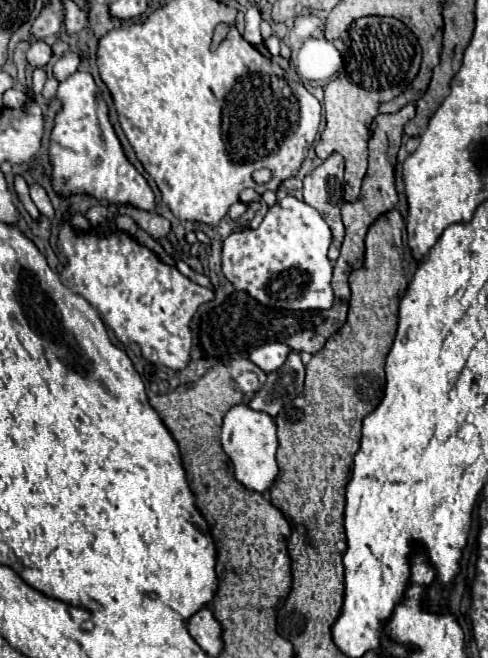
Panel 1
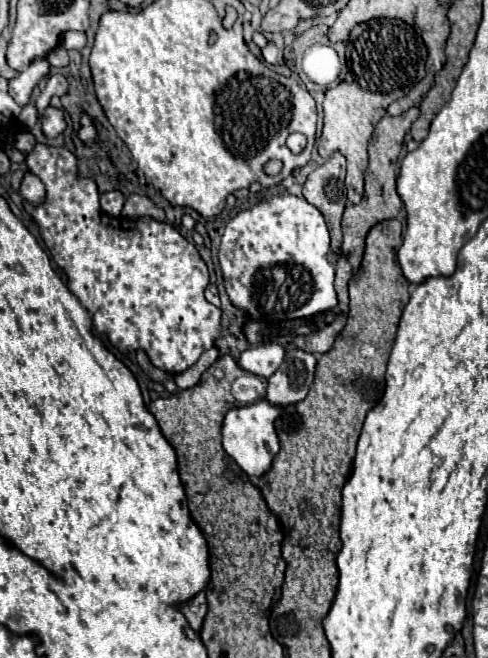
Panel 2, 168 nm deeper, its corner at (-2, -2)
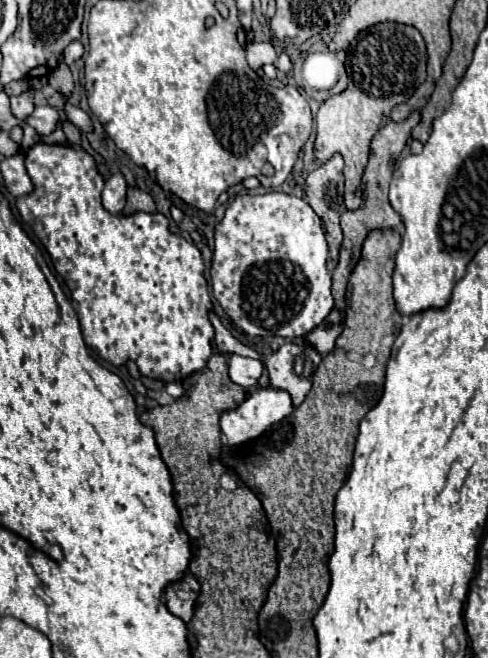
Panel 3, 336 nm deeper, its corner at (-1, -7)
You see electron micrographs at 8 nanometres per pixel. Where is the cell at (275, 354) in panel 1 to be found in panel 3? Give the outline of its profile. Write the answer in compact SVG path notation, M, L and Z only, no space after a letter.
M231 355L229 377L233 379L233 383L237 383L245 389L255 389L261 373L263 373L263 363L261 361L241 357L241 355Z

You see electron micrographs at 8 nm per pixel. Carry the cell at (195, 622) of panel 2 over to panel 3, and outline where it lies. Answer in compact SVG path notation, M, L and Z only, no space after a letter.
M187 573L185 579L167 587L167 591L165 591L167 609L173 615L177 615L179 619L183 619L185 623L189 623L195 613L195 603L197 603L199 591L201 591L201 585L197 583L197 577Z

